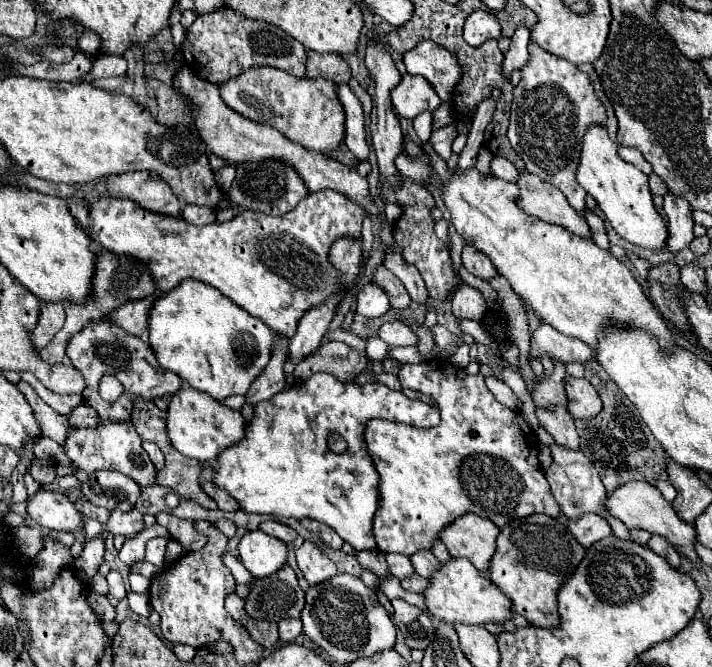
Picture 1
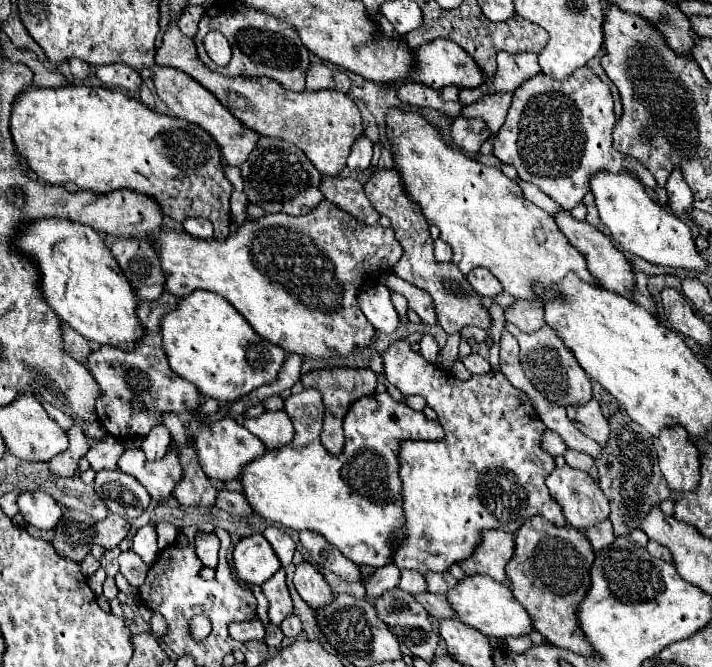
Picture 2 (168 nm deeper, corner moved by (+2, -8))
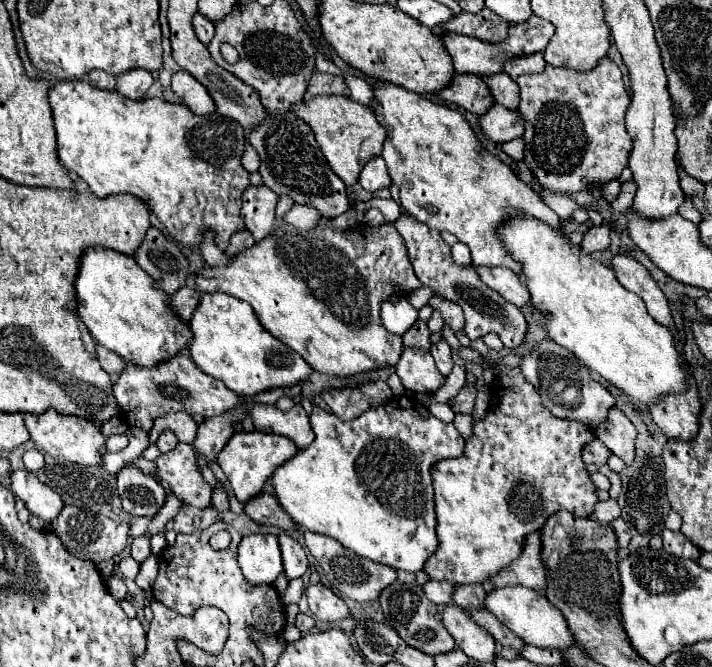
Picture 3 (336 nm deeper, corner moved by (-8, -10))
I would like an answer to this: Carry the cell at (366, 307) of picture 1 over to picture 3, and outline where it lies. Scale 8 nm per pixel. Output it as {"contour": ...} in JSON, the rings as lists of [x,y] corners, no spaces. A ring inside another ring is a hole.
{"contour":[[[392,296],[384,300],[382,324],[392,334],[404,334],[418,320],[418,310],[406,300],[406,296]]]}

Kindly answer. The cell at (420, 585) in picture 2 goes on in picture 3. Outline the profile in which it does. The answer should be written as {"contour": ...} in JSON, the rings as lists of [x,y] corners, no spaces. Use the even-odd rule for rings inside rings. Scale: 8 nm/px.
{"contour":[[[430,580],[428,584],[424,584],[424,592],[426,592],[428,600],[432,600],[434,604],[446,606],[452,600],[454,586],[452,586],[452,582],[434,582],[434,580]]]}

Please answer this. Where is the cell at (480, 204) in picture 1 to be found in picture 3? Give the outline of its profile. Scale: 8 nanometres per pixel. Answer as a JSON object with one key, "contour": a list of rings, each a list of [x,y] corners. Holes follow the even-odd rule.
{"contour":[[[378,80],[374,90],[374,114],[386,128],[382,158],[392,182],[400,188],[400,204],[418,222],[434,230],[446,230],[464,242],[476,266],[506,266],[520,274],[520,266],[500,246],[498,226],[516,210],[530,212],[552,228],[562,228],[554,210],[524,184],[510,166],[482,148],[466,118],[450,108],[414,94],[398,84]]]}

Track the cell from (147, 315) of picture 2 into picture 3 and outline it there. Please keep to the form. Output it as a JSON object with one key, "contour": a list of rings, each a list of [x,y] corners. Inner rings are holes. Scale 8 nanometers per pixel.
{"contour":[[[182,286],[176,294],[172,294],[172,308],[182,316],[184,322],[190,322],[198,302],[200,302],[200,292],[188,286]]]}

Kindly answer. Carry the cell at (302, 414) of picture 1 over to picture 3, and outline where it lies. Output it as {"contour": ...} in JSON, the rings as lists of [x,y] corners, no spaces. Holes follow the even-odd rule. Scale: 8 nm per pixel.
{"contour":[[[402,396],[402,400],[392,398],[390,404],[372,408],[350,422],[344,422],[314,406],[310,424],[316,432],[316,440],[292,460],[276,468],[272,476],[282,508],[302,528],[336,538],[344,548],[368,560],[392,566],[394,570],[422,570],[426,560],[438,548],[432,468],[440,460],[460,458],[466,444],[454,424],[444,424],[432,416],[426,406],[412,402],[408,396]]]}

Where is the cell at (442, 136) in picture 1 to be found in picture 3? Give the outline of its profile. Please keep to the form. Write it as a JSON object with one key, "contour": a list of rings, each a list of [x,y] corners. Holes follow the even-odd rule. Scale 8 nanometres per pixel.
{"contour":[[[494,104],[486,114],[482,114],[480,126],[492,142],[508,142],[524,134],[524,118],[518,108],[510,110],[502,104]]]}

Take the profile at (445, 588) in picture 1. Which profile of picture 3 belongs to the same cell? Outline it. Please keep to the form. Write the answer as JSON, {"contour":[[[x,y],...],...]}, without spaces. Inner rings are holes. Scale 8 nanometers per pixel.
{"contour":[[[526,586],[496,588],[494,592],[488,594],[486,608],[512,632],[516,632],[516,636],[526,640],[526,644],[542,646],[542,648],[558,648],[558,650],[568,650],[576,646],[576,638],[570,632],[564,614],[554,604],[550,604],[544,594],[532,588],[526,588]]]}

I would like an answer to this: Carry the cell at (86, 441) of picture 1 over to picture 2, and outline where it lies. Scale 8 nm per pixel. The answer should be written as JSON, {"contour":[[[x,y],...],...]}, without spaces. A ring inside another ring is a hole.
{"contour":[[[126,448],[118,460],[118,470],[134,476],[148,490],[148,494],[158,502],[172,496],[174,484],[182,476],[178,456],[172,450],[168,450],[166,458],[158,462],[148,462],[142,450]]]}

